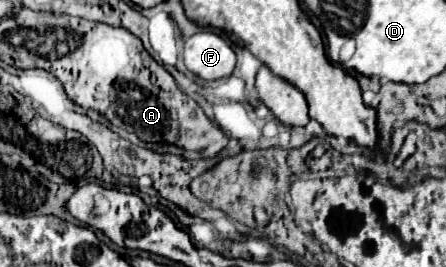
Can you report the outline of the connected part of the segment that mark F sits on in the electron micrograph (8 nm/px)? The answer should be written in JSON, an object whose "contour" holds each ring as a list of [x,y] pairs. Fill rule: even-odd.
{"contour":[[[199,32],[185,42],[185,66],[203,80],[219,80],[233,74],[237,56],[215,32]]]}

